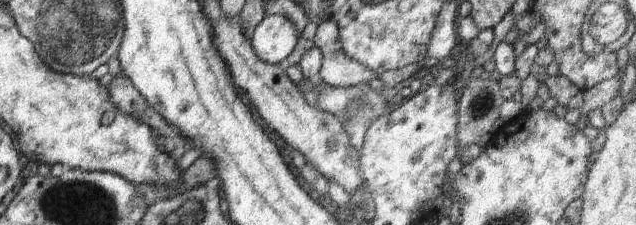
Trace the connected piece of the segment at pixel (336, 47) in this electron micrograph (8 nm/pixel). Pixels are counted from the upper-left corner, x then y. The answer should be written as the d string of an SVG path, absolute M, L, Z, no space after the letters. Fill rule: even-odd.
M333 21L318 23L315 46L323 53L323 64L318 75L322 82L329 86L347 88L380 77L379 73L362 65L354 58L348 57L339 40L338 26Z

